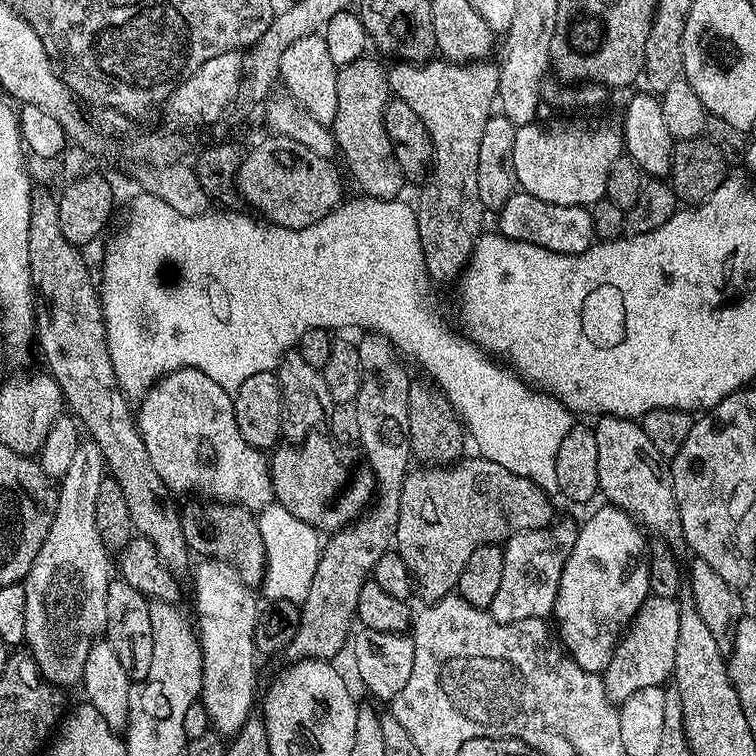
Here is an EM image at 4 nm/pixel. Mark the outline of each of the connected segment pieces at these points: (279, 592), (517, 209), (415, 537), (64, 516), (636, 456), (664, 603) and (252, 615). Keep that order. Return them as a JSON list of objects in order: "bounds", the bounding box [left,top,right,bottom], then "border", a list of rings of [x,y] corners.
[{"bounds":[258,502,322,604],"border":[[[275,502],[259,509],[258,519],[262,530],[262,542],[266,546],[262,596],[264,592],[265,601],[268,602],[285,600],[300,604],[306,598],[306,594],[310,594],[310,582],[314,582],[314,570],[318,570],[322,547],[321,533]]]},{"bounds":[498,190,597,254],"border":[[[517,190],[512,197],[498,209],[500,235],[511,240],[530,242],[558,254],[578,254],[585,252],[597,239],[592,221],[592,213],[585,205],[558,206],[554,202],[542,202],[534,194]]]},{"bounds":[394,458,554,602],"border":[[[461,458],[439,466],[420,466],[417,472],[416,469],[409,471],[404,477],[394,550],[402,562],[406,562],[415,591],[421,592],[428,602],[442,600],[456,592],[456,583],[458,578],[462,578],[466,561],[474,550],[478,550],[478,546],[503,545],[514,534],[525,532],[527,528],[538,530],[549,527],[554,520],[553,497],[537,484],[506,470],[506,466],[498,466],[498,462],[483,458],[468,459]]]},{"bounds":[22,439,110,690],"border":[[[85,439],[70,462],[70,470],[59,481],[60,501],[56,512],[51,513],[52,524],[42,542],[42,550],[38,550],[38,558],[34,558],[34,566],[30,566],[22,581],[26,594],[24,644],[45,680],[61,690],[83,681],[86,658],[99,637],[96,635],[99,632],[101,635],[108,626],[106,594],[110,552],[98,534],[96,517],[98,486],[102,486],[105,478],[102,450],[92,439]]]},{"bounds":[594,416,683,545],"border":[[[600,416],[594,424],[598,442],[598,482],[600,492],[613,508],[627,512],[641,528],[655,534],[669,545],[683,541],[682,522],[676,509],[672,473],[665,457],[654,450],[646,430],[635,419],[626,416]]]},{"bounds":[602,595,680,702],"border":[[[649,595],[636,612],[622,639],[617,643],[608,669],[602,673],[606,694],[614,702],[623,702],[646,686],[661,686],[676,670],[674,650],[678,650],[680,600]]]},{"bounds":[194,566,258,738],"border":[[[227,566],[216,567],[220,568],[200,568],[196,572],[196,620],[194,616],[194,624],[198,629],[200,653],[204,663],[199,703],[206,706],[209,725],[221,736],[231,738],[242,730],[245,722],[248,721],[248,717],[253,715],[252,703],[255,700],[257,703],[258,700],[258,692],[256,696],[257,593],[246,587],[231,568]]]}]

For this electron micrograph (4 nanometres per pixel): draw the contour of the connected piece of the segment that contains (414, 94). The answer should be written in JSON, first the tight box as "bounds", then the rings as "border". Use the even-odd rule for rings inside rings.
{"bounds":[387,58,499,285],"border":[[[433,58],[422,64],[393,63],[387,69],[391,95],[406,102],[426,126],[432,139],[432,166],[416,208],[418,234],[424,247],[428,279],[433,285],[459,281],[476,242],[485,231],[486,209],[478,198],[478,149],[486,122],[498,100],[499,63],[477,60],[455,64]]]}

